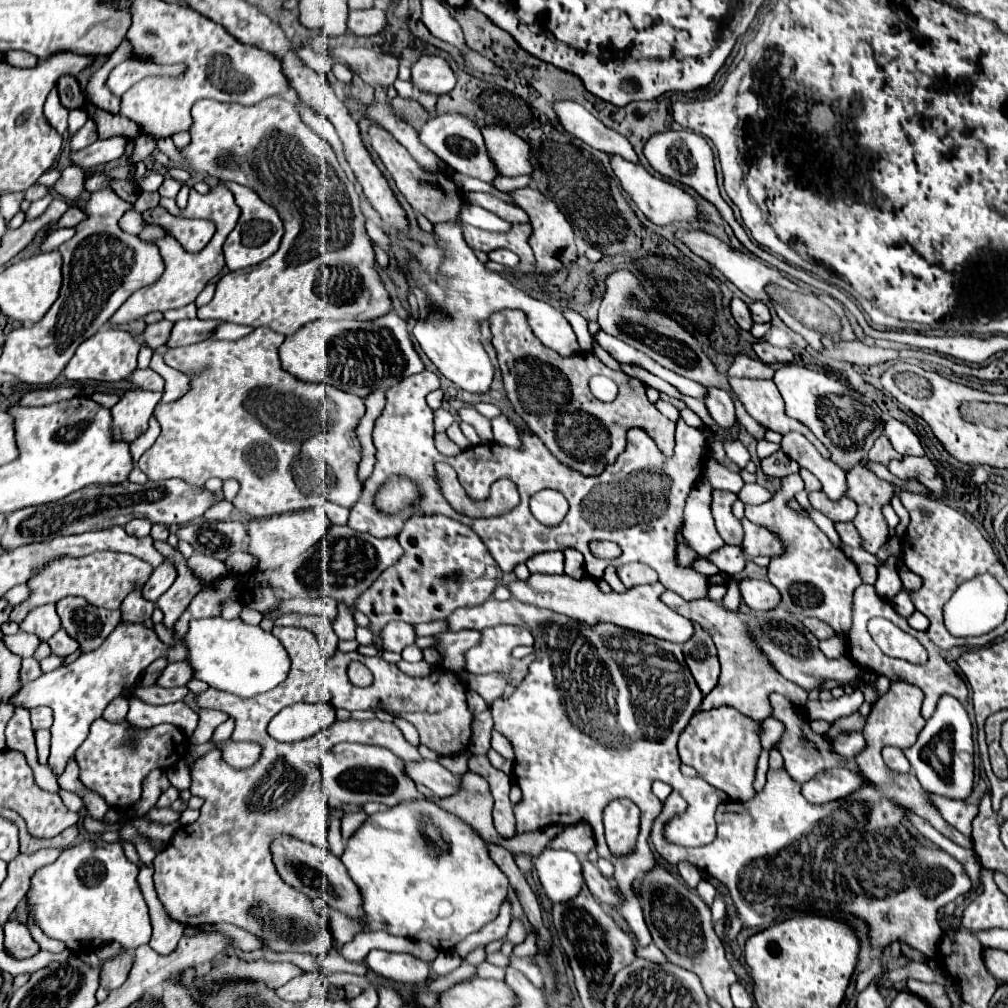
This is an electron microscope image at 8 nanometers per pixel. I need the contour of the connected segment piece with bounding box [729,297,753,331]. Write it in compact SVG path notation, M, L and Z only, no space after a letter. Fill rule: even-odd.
M733 297L729 307L731 307L731 315L733 315L735 323L737 323L741 329L749 331L749 329L751 329L751 325L753 325L753 319L751 319L751 315L749 315L747 305L745 305L745 303L743 303L739 297Z

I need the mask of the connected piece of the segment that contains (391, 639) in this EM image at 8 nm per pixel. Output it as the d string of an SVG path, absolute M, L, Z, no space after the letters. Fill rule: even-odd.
M391 621L381 631L381 647L387 651L395 651L395 653L401 653L403 647L413 645L415 639L417 639L417 633L413 625L403 623L403 621Z

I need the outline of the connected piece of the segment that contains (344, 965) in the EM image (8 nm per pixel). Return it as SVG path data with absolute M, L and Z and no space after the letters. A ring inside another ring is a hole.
M334 949L323 959L323 967L332 972L347 972L355 975L366 975L368 968L365 964L349 962L341 957Z

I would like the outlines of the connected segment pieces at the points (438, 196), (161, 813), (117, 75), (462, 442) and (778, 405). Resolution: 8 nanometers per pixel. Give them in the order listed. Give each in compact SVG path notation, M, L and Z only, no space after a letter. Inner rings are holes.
M371 127L369 129L369 139L371 139L371 147L377 151L383 165L387 167L387 171L395 179L397 189L405 195L405 199L409 201L409 205L417 213L425 215L431 223L451 221L451 219L457 217L457 213L459 213L459 209L463 205L463 195L459 193L457 185L449 177L445 177L443 173L429 173L429 171L421 169L417 165L417 161L409 155L409 151L383 127Z
M153 807L151 811L145 813L145 817L149 817L151 821L163 825L163 823L175 823L179 821L179 813L175 813L171 807L165 807L165 809L159 809L159 807Z
M127 59L125 63L117 65L111 75L109 75L109 87L111 91L121 97L123 91L127 91L135 81L141 81L143 77L147 75L167 75L167 73L179 73L181 67L179 65L173 65L173 67L157 67L153 63L145 63L145 61L139 61L139 59Z
M453 423L453 425L447 429L447 435L449 435L449 439L451 439L455 445L459 445L459 449L471 447L469 439L467 439L467 437L461 433L461 429L459 429L459 423Z
M731 377L729 385L731 385L731 391L737 395L737 399L743 403L745 411L759 425L763 425L765 429L771 429L771 431L779 431L781 435L785 435L789 431L797 431L797 433L805 435L823 457L829 457L829 451L825 449L825 445L807 427L803 427L803 423L789 419L785 415L783 399L773 381Z

